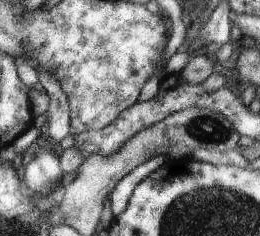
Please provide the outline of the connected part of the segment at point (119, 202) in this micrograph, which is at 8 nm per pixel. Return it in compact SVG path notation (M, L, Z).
M155 155L149 160L142 162L139 166L136 166L133 170L131 170L131 172L128 172L113 187L109 196L109 204L112 210L113 218L120 212L123 212L123 209L127 206L129 195L132 193L135 186L137 186L137 183L169 159L170 158L167 155Z

